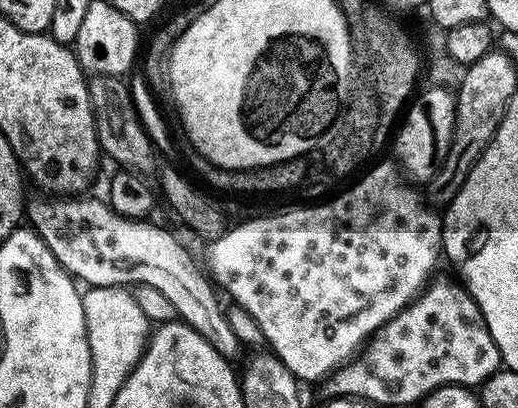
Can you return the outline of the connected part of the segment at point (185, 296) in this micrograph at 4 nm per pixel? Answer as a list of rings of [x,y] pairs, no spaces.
[[[55,196],[52,202],[28,201],[25,206],[30,229],[39,235],[64,270],[80,283],[87,282],[88,287],[127,288],[134,284],[157,288],[165,300],[173,304],[182,321],[210,342],[220,356],[232,364],[238,363],[243,354],[243,342],[219,307],[220,295],[212,279],[195,267],[186,248],[163,226],[150,226],[150,221],[126,218],[106,201],[83,197],[87,196]]]

